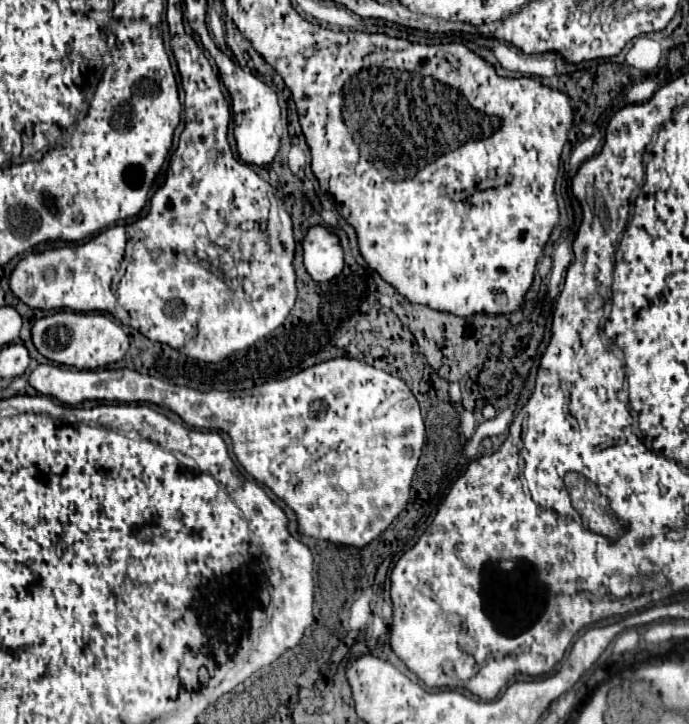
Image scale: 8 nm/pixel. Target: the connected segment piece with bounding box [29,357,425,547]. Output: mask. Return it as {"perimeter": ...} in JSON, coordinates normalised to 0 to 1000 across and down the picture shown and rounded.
{"perimeter":[[[478,496],[454,504],[419,523],[388,526],[344,540],[286,540],[266,532],[248,532],[186,508],[115,511],[109,507],[58,503],[42,518],[42,532],[97,559],[120,554],[173,554],[173,557],[225,557],[257,570],[271,587],[292,593],[324,593],[332,598],[344,637],[376,667],[388,670],[431,711],[431,733],[454,744],[472,744],[489,753],[530,756],[547,744],[570,717],[591,700],[597,670],[617,615],[617,584],[608,557],[585,523],[570,521],[518,496]]]}

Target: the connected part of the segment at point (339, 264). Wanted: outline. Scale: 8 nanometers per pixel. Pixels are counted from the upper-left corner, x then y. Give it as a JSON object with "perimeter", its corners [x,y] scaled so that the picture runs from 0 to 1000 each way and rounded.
{"perimeter":[[[457,311],[446,319],[440,330],[440,355],[446,377],[463,391],[489,383],[501,366],[501,344],[492,327],[469,311]]]}

